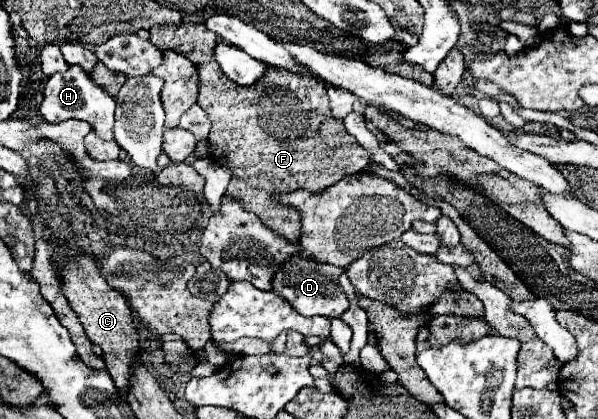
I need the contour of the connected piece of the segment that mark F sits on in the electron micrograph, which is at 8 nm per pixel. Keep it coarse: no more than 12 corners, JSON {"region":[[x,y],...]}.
{"region":[[200,64],[210,158],[236,198],[300,244],[276,194],[324,192],[370,154],[326,84],[268,66],[236,86]]}

